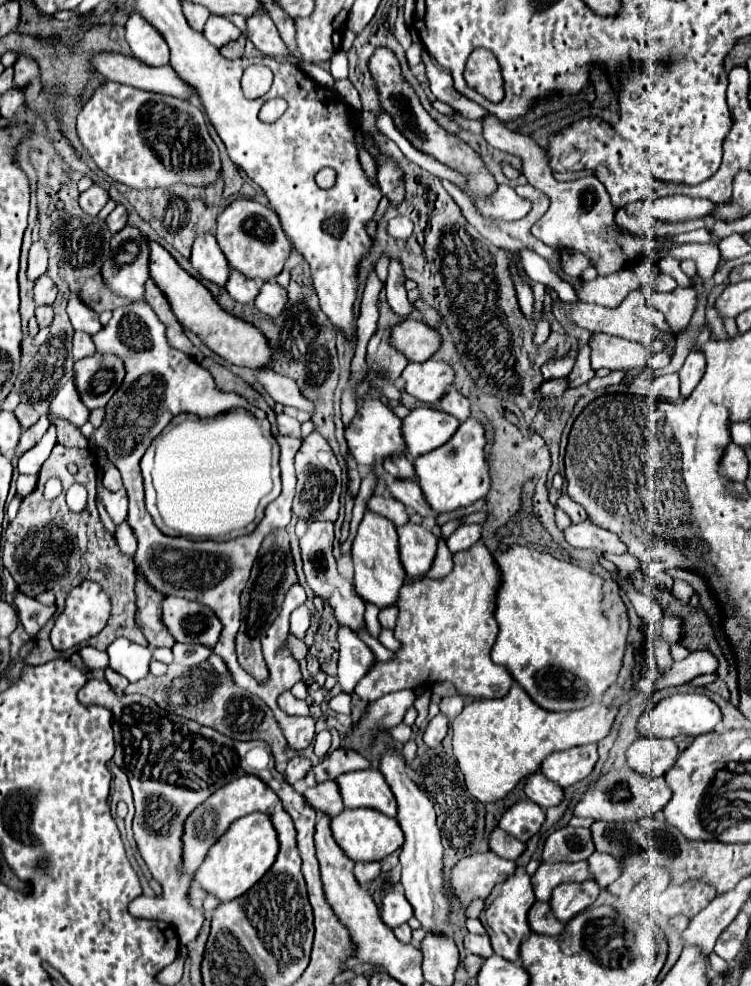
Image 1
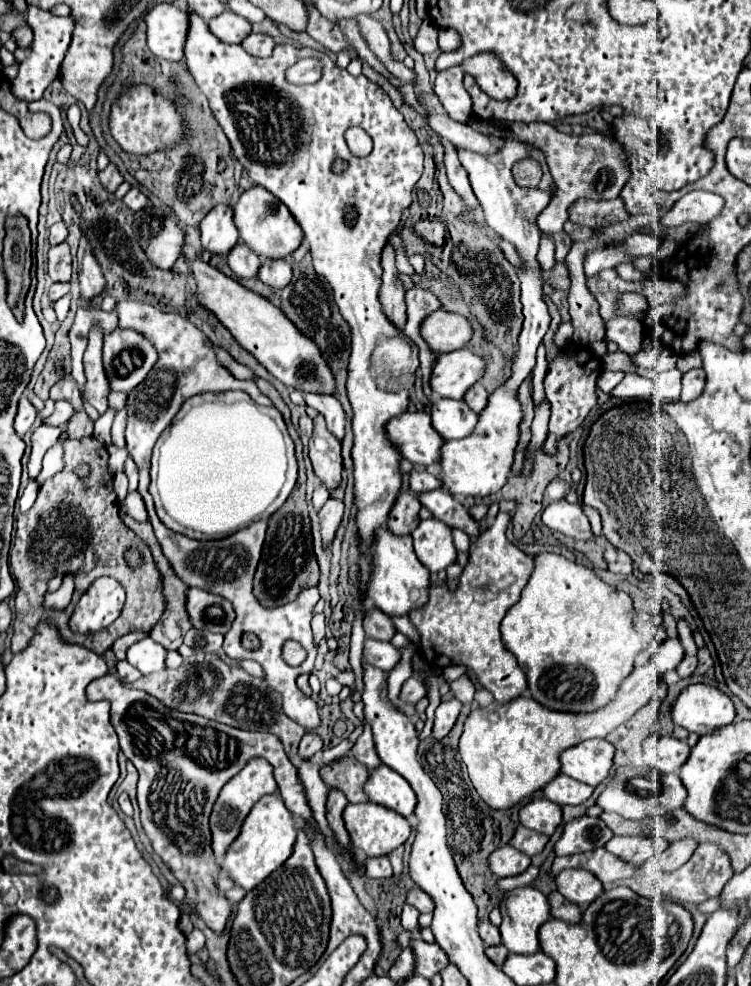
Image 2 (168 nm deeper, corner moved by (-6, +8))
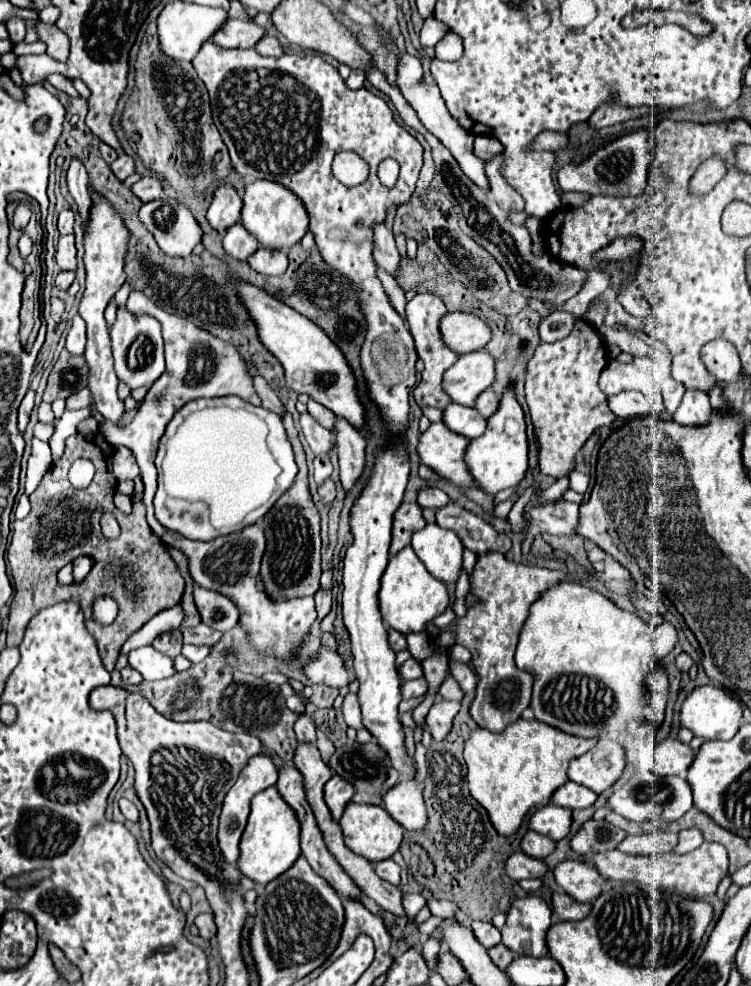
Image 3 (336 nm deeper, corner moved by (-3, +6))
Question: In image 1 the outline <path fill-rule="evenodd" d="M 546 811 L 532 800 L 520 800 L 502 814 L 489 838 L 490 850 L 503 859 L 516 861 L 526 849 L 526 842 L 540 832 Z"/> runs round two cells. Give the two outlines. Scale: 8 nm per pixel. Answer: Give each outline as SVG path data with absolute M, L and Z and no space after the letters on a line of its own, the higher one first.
M520 800L502 814L500 829L520 841L528 842L546 822L546 811L532 800Z
M495 827L489 838L490 850L503 859L516 861L526 849L526 842L516 839L506 831Z

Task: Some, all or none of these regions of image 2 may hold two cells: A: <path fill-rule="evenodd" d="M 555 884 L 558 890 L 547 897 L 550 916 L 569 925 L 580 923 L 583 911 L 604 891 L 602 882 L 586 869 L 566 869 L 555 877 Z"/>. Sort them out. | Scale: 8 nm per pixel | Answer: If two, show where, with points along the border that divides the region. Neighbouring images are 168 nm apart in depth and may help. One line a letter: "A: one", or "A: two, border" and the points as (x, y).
A: two, border (557, 891), (570, 901), (582, 911)

